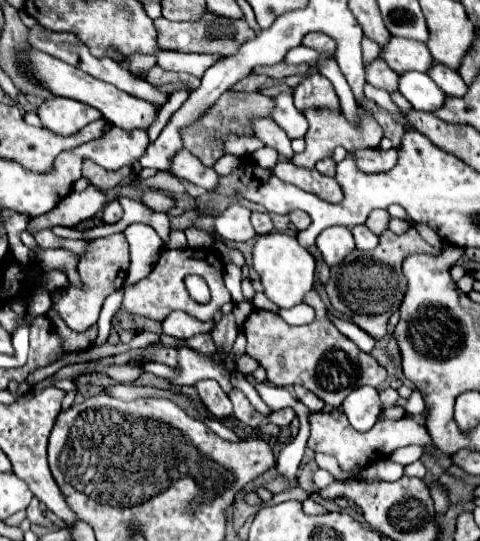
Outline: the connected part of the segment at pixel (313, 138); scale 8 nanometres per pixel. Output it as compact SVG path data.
M310 108L309 110L305 110L304 115L307 122L309 122L309 130L307 130L307 134L305 134L305 144L307 144L307 148L305 148L305 152L295 154L295 156L291 158L291 162L293 162L293 164L299 164L301 168L313 168L317 160L331 156L331 152L333 152L335 146L343 146L345 150L377 148L379 142L381 142L381 138L383 138L381 126L375 122L375 118L371 116L371 112L367 112L367 110L361 110L361 112L359 112L361 128L355 128L355 126L347 124L347 120L343 120L341 110L327 112L327 110Z

